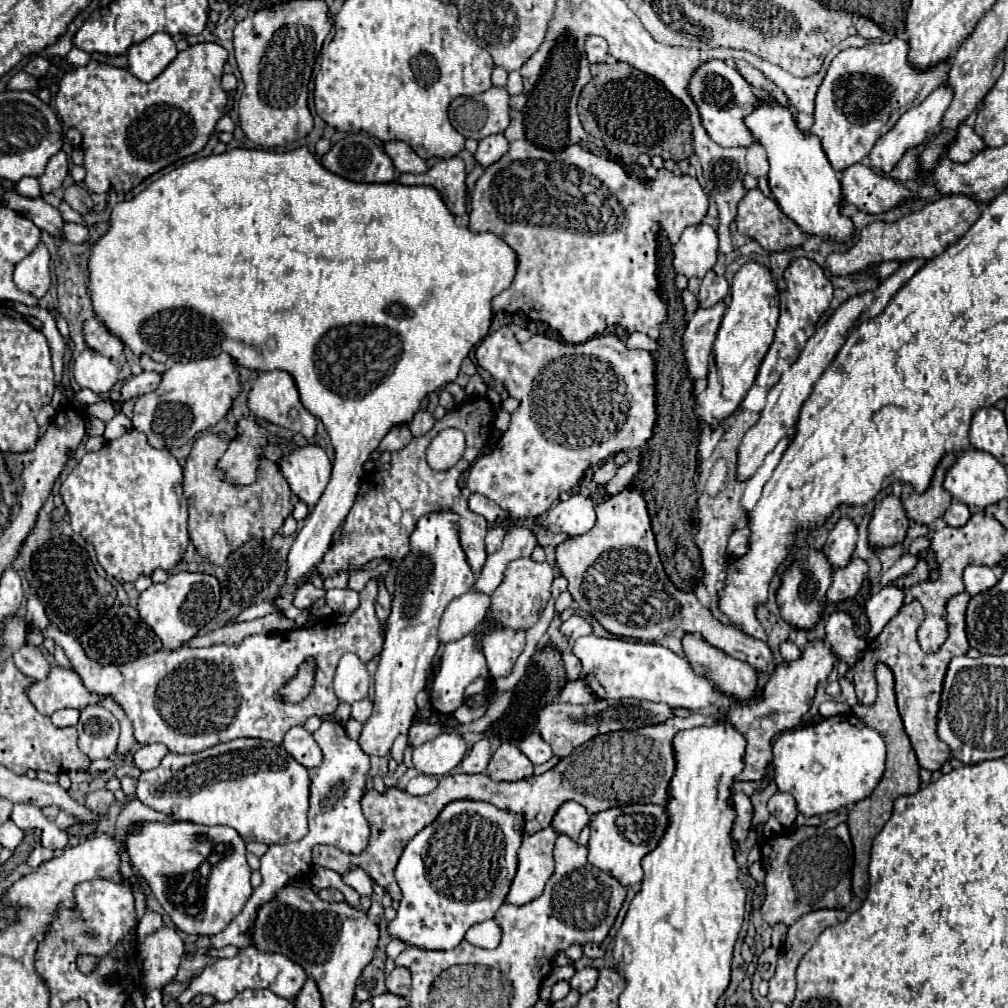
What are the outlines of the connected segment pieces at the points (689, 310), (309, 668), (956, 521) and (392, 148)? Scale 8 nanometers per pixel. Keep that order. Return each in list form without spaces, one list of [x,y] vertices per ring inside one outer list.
[[[683,290],[683,292],[681,292],[681,298],[683,298],[683,306],[685,306],[685,316],[689,318],[689,316],[697,310],[699,302],[697,302],[697,298],[695,298],[689,290]]]
[[[307,660],[299,666],[297,674],[281,686],[281,690],[279,690],[281,700],[291,702],[291,704],[301,702],[303,698],[309,696],[309,692],[313,690],[313,684],[315,684],[315,664],[313,664],[313,660]]]
[[[953,502],[951,504],[951,508],[943,514],[943,520],[949,524],[949,526],[953,526],[953,528],[959,528],[959,526],[963,526],[967,520],[969,520],[969,508],[965,506],[965,504],[961,504],[961,502]]]
[[[393,140],[383,144],[383,150],[387,152],[387,156],[393,160],[397,172],[413,172],[413,174],[423,174],[427,170],[425,160],[421,160],[413,148],[409,148],[405,142]]]

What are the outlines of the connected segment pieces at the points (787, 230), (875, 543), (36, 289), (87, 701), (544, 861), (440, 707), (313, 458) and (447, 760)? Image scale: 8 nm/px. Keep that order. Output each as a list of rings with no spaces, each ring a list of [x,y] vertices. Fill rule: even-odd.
[[[759,188],[749,190],[741,198],[741,202],[737,206],[735,224],[737,224],[739,234],[745,234],[745,236],[757,240],[769,252],[777,252],[777,250],[783,250],[787,246],[801,246],[803,240],[805,240],[805,234],[799,230],[799,226],[791,218],[787,218],[783,214],[783,210],[779,208],[779,204],[773,198],[765,196]]]
[[[885,496],[873,510],[869,522],[869,544],[873,548],[887,548],[901,544],[909,528],[909,518],[901,506],[901,500],[895,496]]]
[[[43,242],[35,248],[33,254],[23,258],[15,266],[13,280],[19,290],[33,294],[35,298],[45,296],[51,284],[51,276],[49,276],[49,252]]]
[[[53,666],[53,672],[49,672],[45,680],[39,680],[29,688],[29,698],[41,714],[51,716],[59,708],[81,710],[109,696],[89,692],[75,670]]]
[[[553,828],[539,830],[527,838],[517,852],[519,866],[513,878],[507,902],[509,904],[525,904],[525,900],[533,900],[533,896],[541,896],[549,876],[555,870],[553,846],[557,840],[557,832]]]
[[[469,634],[461,640],[445,644],[441,664],[439,664],[439,672],[437,672],[437,676],[433,680],[433,686],[431,686],[431,704],[433,704],[433,708],[441,714],[453,714],[463,704],[465,686],[469,682],[473,682],[477,676],[487,676],[487,674],[489,674],[489,670],[487,670],[487,664],[485,664],[485,656],[483,656],[483,652],[479,652],[475,648],[473,634]]]
[[[317,444],[287,446],[279,450],[281,474],[289,482],[293,494],[305,504],[317,504],[331,476],[331,462]]]
[[[441,734],[413,750],[413,766],[429,776],[445,776],[465,756],[465,740],[459,734]]]

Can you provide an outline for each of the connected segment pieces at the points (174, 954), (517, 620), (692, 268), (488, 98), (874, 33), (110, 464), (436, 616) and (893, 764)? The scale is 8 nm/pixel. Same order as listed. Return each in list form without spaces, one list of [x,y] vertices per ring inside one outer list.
[[[161,926],[153,934],[149,934],[139,948],[143,968],[143,990],[149,992],[172,982],[183,956],[184,942],[175,928]]]
[[[531,558],[513,560],[507,566],[501,584],[489,596],[491,598],[489,616],[499,626],[505,626],[505,628],[511,628],[511,630],[529,630],[539,620],[543,608],[547,606],[547,602],[551,598],[551,582],[553,582],[553,578],[555,578],[553,566],[549,566],[547,562],[537,564]]]
[[[697,224],[697,226],[685,228],[679,242],[673,244],[673,268],[677,274],[683,274],[687,278],[705,276],[705,272],[709,272],[713,268],[715,260],[717,260],[717,232],[707,224]]]
[[[489,88],[477,96],[453,100],[449,106],[453,128],[465,138],[481,140],[509,126],[509,94],[505,88]]]
[[[863,16],[857,18],[855,28],[857,28],[857,34],[865,40],[875,40],[875,38],[881,38],[881,34],[883,34],[877,24],[873,24],[869,18],[863,18]]]
[[[133,428],[117,440],[105,442],[101,450],[87,452],[65,478],[59,492],[69,510],[73,530],[95,546],[99,564],[119,582],[135,582],[141,574],[151,576],[155,568],[169,572],[183,558],[189,544],[183,468],[171,448],[153,448],[143,432]]]
[[[451,510],[445,512],[435,512],[429,516],[423,516],[417,522],[417,528],[411,534],[411,552],[405,556],[395,574],[395,596],[393,596],[393,608],[391,616],[387,622],[387,632],[385,632],[385,644],[381,652],[381,662],[375,672],[375,706],[373,714],[363,726],[359,746],[371,756],[385,756],[391,750],[393,740],[401,734],[407,732],[409,726],[413,724],[413,716],[417,712],[415,696],[419,690],[425,688],[427,682],[427,670],[431,666],[431,660],[439,648],[439,638],[437,638],[437,628],[441,622],[441,616],[447,608],[447,604],[463,594],[467,594],[473,584],[475,584],[475,574],[471,572],[465,554],[459,546],[457,540],[457,514]]]
[[[879,662],[875,666],[875,678],[877,678],[877,700],[873,702],[873,706],[855,706],[853,712],[857,718],[861,718],[869,728],[877,730],[885,744],[887,744],[887,768],[883,778],[879,780],[877,788],[873,790],[873,794],[861,802],[857,802],[853,806],[853,810],[849,812],[847,818],[847,826],[851,832],[851,840],[855,846],[855,866],[853,866],[853,894],[855,896],[865,896],[865,888],[869,884],[869,856],[871,856],[871,842],[877,836],[877,832],[883,828],[883,824],[891,818],[893,812],[893,800],[897,796],[905,796],[905,794],[915,794],[919,790],[919,764],[917,764],[917,756],[911,748],[909,736],[905,734],[903,728],[903,720],[899,716],[897,704],[895,704],[895,690],[893,690],[893,672],[887,664]]]

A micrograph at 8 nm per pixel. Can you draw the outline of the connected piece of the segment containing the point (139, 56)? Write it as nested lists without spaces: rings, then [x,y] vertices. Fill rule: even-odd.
[[[153,34],[127,50],[129,72],[141,82],[155,80],[177,56],[175,42],[169,34]]]

